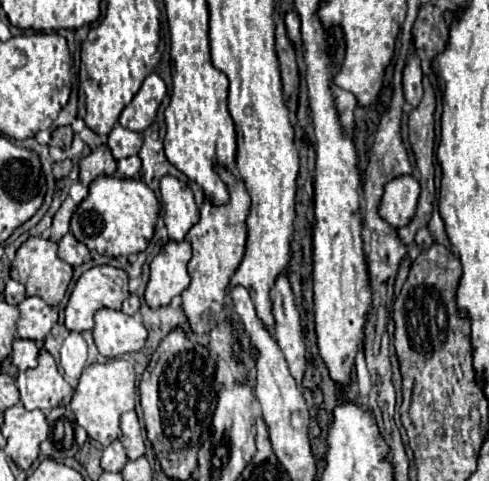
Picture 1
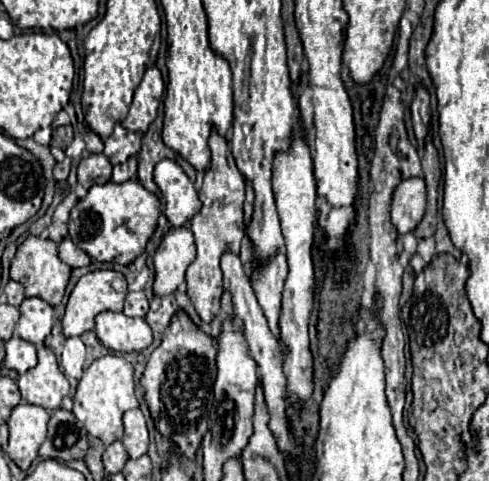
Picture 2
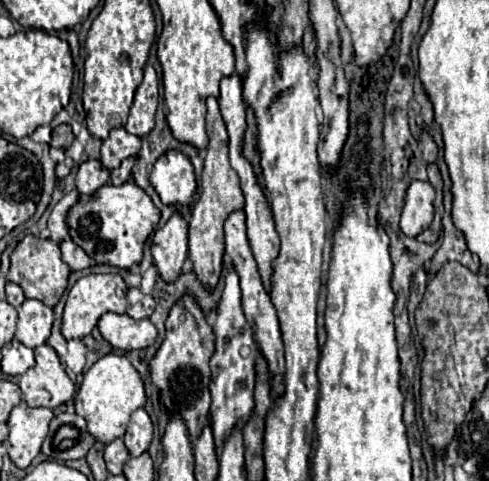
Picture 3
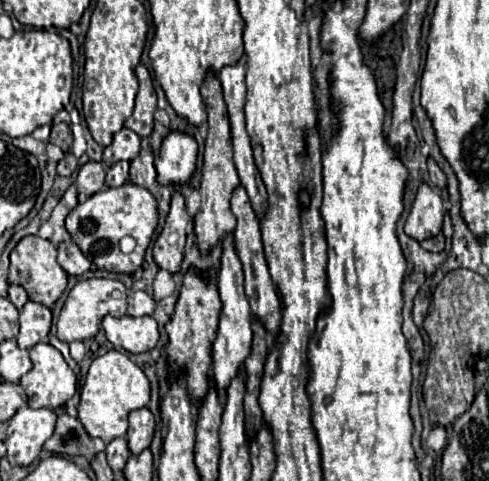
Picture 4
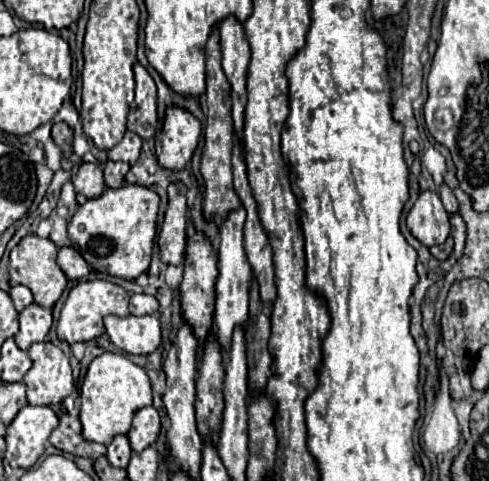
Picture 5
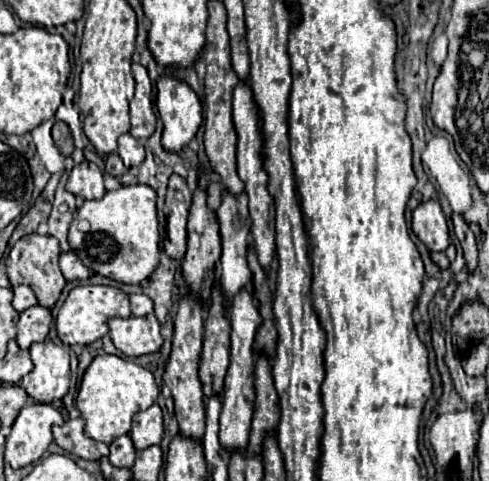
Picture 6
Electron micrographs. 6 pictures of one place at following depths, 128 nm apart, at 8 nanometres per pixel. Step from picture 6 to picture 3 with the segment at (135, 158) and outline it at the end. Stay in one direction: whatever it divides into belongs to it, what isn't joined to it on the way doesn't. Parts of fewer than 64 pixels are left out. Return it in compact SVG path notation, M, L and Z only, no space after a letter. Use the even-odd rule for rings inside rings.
M124 128L110 130L110 136L102 144L102 158L100 162L112 170L122 164L128 156L136 156L140 152L140 138L128 134Z

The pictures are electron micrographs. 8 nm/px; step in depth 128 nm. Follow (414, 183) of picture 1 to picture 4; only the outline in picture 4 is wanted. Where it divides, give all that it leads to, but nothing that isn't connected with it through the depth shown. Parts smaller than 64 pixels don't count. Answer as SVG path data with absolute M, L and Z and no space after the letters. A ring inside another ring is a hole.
M420 184L412 210L406 218L404 232L420 242L440 232L442 218L444 218L444 204L440 194L432 190L428 184Z

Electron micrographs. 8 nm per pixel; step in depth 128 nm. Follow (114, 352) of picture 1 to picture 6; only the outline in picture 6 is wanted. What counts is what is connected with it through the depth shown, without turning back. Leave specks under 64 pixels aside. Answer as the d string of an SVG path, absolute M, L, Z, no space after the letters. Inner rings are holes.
M154 314L136 318L110 318L110 338L114 346L126 356L144 356L160 350L162 332Z

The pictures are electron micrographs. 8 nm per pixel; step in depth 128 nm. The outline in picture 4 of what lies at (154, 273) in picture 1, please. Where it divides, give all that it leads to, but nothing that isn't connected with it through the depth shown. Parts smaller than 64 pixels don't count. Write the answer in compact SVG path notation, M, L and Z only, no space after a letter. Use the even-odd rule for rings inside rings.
M174 194L168 220L154 242L154 262L170 274L176 274L180 270L188 224L190 224L190 216L186 212L184 198L180 194Z

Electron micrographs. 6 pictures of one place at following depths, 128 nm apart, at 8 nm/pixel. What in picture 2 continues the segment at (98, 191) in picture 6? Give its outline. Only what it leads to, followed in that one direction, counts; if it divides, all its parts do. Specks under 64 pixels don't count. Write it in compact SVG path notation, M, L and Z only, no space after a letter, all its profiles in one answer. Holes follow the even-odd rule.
M90 154L78 164L78 182L88 190L94 184L106 184L112 176L112 164L104 154Z

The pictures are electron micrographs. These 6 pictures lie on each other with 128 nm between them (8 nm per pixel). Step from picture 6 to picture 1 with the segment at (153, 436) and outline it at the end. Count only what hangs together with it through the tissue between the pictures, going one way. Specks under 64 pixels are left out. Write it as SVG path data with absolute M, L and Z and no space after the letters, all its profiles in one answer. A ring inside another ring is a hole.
M124 412L120 418L120 428L122 428L122 438L120 442L124 444L128 458L136 460L140 456L144 456L144 438L142 438L142 428L140 422L136 418L136 412Z

